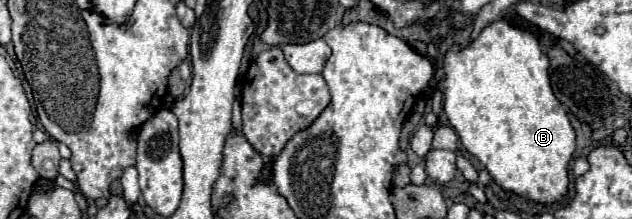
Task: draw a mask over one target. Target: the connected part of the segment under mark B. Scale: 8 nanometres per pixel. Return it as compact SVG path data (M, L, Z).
M506 17L484 27L470 45L452 45L442 57L444 113L450 127L458 133L462 147L488 169L502 189L540 203L554 203L566 195L568 163L576 147L574 129L552 93L548 65L538 37L512 25Z

